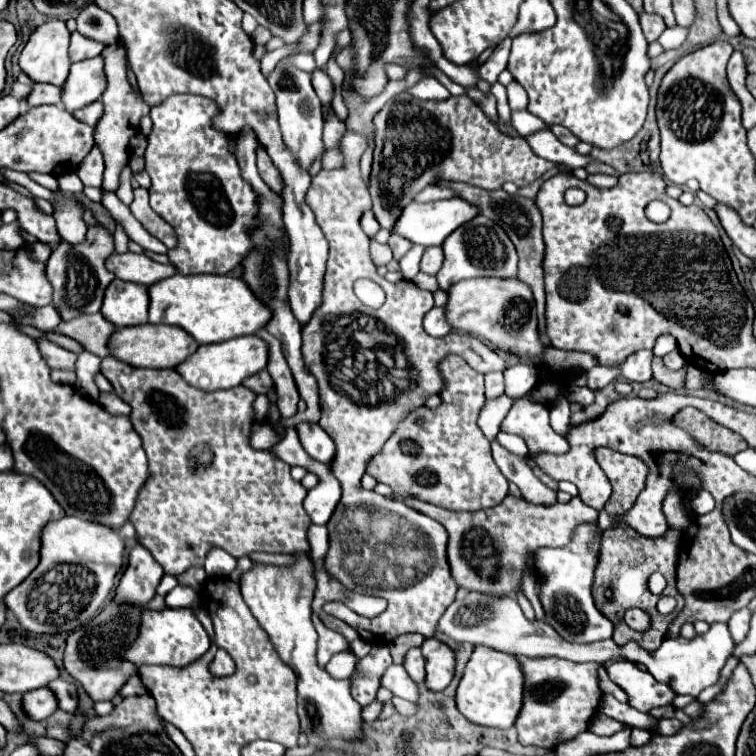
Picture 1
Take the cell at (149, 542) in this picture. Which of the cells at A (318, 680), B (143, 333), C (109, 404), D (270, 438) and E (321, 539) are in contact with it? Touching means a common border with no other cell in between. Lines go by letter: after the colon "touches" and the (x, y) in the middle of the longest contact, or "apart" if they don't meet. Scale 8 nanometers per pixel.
A: touches (300, 552)
B: touches (141, 366)
C: touches (124, 400)
D: touches (249, 441)
E: touches (308, 538)

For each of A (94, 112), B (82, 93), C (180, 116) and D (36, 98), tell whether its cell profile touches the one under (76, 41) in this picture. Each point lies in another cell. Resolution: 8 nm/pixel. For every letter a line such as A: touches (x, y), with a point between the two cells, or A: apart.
A: apart
B: touches (85, 58)
C: apart
D: apart

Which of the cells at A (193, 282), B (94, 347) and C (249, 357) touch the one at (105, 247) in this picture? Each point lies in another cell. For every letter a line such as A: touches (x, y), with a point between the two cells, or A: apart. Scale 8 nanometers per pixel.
A: apart
B: touches (80, 316)
C: apart

